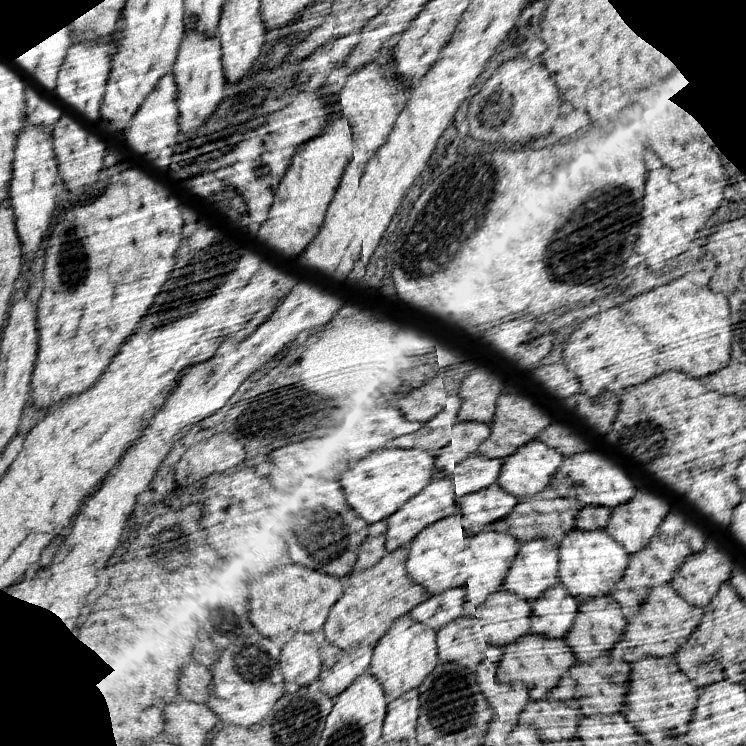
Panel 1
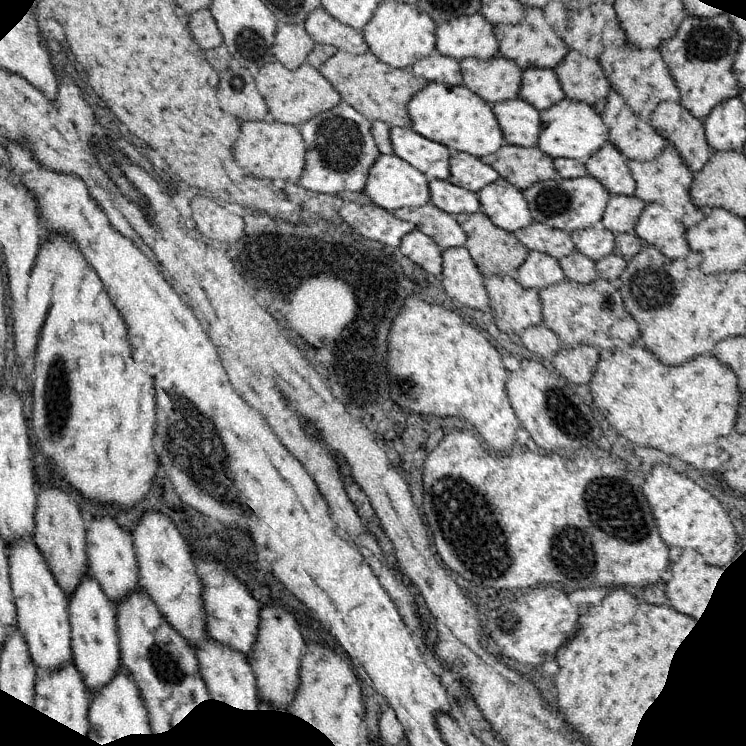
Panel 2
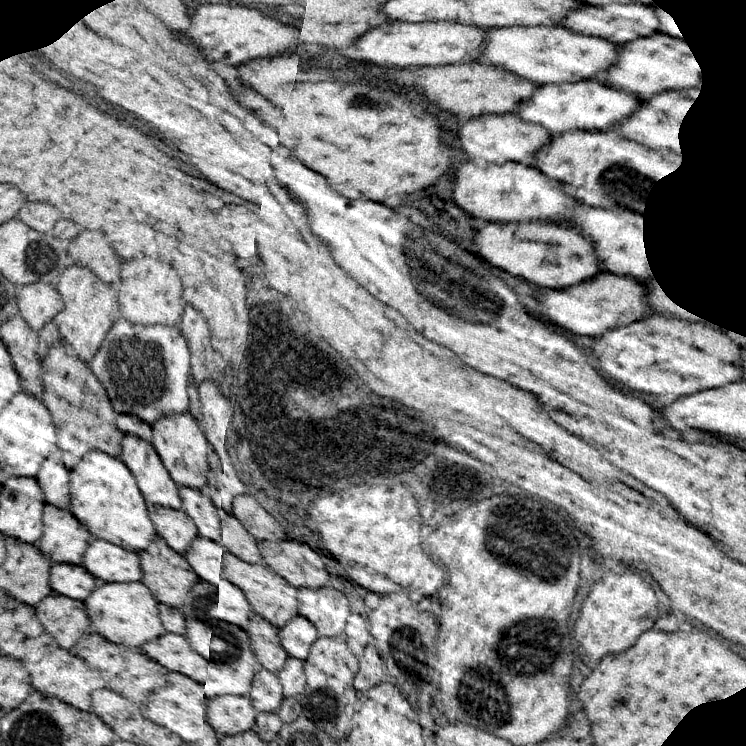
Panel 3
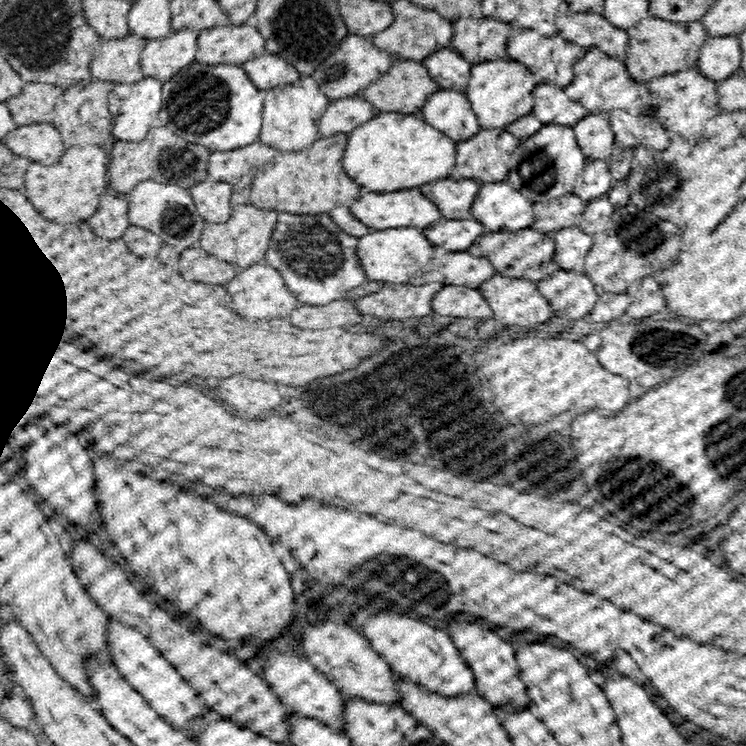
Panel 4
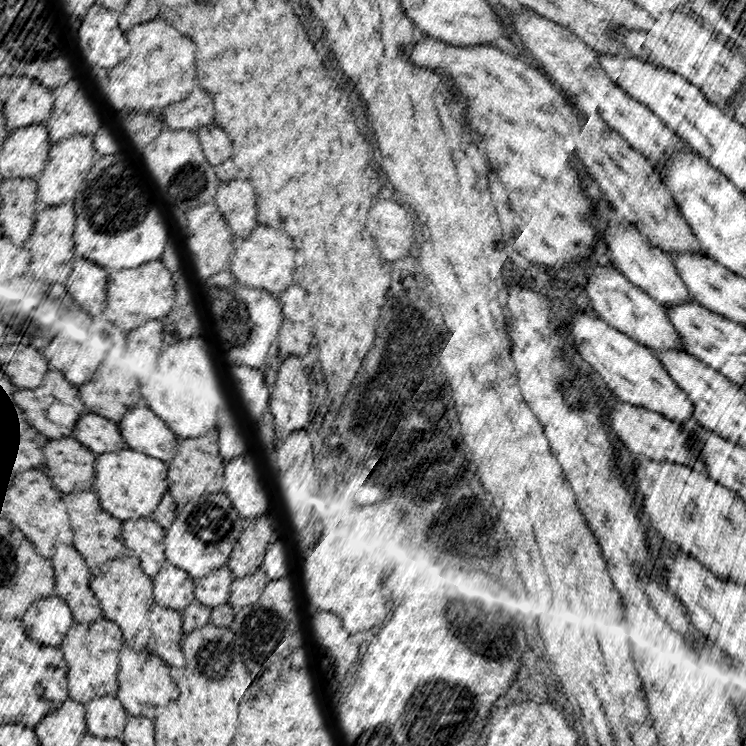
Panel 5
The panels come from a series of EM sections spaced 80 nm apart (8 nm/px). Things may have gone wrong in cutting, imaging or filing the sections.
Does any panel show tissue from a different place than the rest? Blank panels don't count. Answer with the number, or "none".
none

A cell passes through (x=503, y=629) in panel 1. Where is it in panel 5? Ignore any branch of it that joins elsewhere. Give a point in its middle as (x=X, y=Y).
(x=107, y=395)

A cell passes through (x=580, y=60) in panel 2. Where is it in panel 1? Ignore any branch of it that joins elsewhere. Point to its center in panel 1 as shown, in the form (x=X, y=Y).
(x=600, y=624)

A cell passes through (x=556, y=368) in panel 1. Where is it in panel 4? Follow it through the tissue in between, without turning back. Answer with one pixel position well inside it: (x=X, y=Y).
(x=649, y=299)

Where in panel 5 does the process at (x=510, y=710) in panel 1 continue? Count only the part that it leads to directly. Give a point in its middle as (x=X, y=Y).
(x=23, y=366)

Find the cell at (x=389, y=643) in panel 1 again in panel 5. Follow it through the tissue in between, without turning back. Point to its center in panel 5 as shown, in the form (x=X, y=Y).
(x=138, y=295)

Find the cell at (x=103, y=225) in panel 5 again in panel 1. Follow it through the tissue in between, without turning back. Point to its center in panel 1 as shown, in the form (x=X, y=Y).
(x=355, y=727)

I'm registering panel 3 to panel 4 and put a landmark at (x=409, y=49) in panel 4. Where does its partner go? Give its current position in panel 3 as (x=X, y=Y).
(x=31, y=564)

